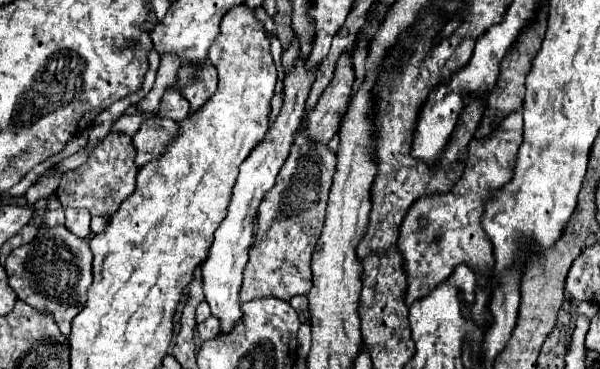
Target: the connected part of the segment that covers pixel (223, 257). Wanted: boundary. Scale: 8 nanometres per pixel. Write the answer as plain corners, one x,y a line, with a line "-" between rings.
298,61
296,67
286,75
286,79
284,79
284,85
286,85
284,107
282,107
280,115
276,117
272,129
266,133
264,141
258,143
256,149
252,149
246,163
242,163
242,169
238,173
238,179
236,179
234,191
232,191
228,215
218,225
218,229
214,233
214,243
208,251
208,259
202,265
204,295
206,295
206,301
212,309
212,315
216,315
222,323
222,333
230,331
232,325
242,317
238,293
240,293
240,285
242,285
242,271
244,271
244,265
248,261
248,249
252,243
252,231
254,231
258,205
260,205
262,197
274,187
278,169
282,167
282,161
286,161
286,153
290,153
290,145
292,145
296,129
300,127
304,103
306,103
306,97
310,93
312,83
314,83
314,73
306,71
302,61

